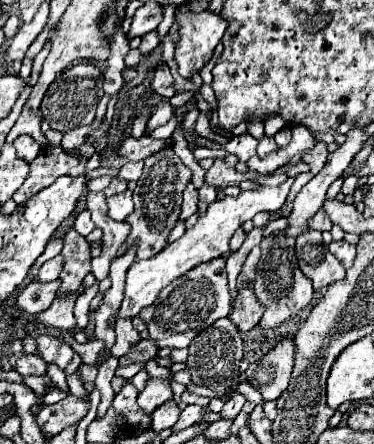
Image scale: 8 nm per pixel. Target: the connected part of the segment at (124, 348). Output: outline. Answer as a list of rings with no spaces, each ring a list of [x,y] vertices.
[[[132,318],[118,320],[114,330],[116,330],[116,344],[112,346],[112,350],[108,354],[120,358],[120,356],[126,356],[136,346],[136,342],[140,340],[140,334],[132,326]]]

